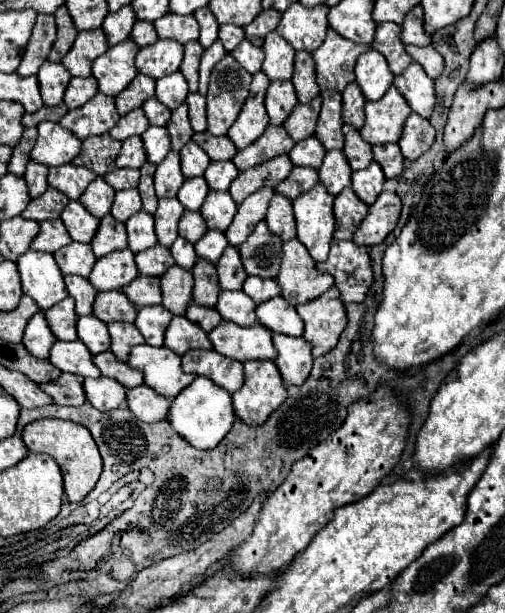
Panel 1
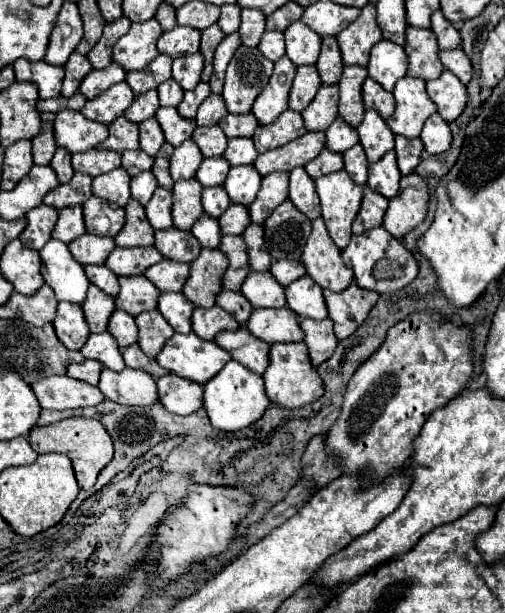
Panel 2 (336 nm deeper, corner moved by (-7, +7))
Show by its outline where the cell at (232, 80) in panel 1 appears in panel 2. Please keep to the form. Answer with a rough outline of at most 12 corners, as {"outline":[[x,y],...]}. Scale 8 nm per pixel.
{"outline":[[240,47],[224,79],[230,113],[248,113],[274,63]]}

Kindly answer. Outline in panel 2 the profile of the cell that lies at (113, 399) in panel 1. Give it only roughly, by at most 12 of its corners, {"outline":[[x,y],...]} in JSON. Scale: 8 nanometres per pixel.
{"outline":[[104,369],[98,387],[120,405],[158,401],[156,379],[140,369]]}

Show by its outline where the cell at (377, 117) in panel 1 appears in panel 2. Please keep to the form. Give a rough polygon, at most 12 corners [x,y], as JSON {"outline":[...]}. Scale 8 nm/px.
{"outline":[[422,79],[396,83],[394,135],[418,137],[436,105]]}

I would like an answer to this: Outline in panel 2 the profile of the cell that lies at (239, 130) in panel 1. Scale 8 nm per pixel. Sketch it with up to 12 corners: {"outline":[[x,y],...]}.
{"outline":[[286,55],[252,107],[260,125],[288,107],[296,65]]}

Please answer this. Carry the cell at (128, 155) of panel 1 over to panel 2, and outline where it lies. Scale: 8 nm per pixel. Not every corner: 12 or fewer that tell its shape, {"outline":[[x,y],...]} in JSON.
{"outline":[[154,117],[140,123],[140,149],[156,157],[162,143]]}

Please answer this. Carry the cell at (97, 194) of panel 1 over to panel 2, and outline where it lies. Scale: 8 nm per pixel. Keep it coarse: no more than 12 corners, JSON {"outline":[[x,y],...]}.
{"outline":[[122,167],[94,177],[92,191],[124,207],[130,175]]}

